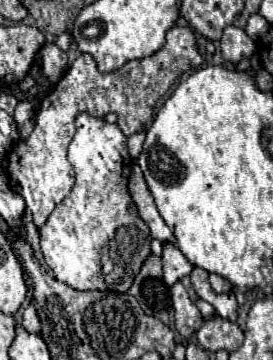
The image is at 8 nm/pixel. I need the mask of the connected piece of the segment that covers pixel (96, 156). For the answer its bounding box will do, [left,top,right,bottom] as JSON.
[40,113,150,293]

